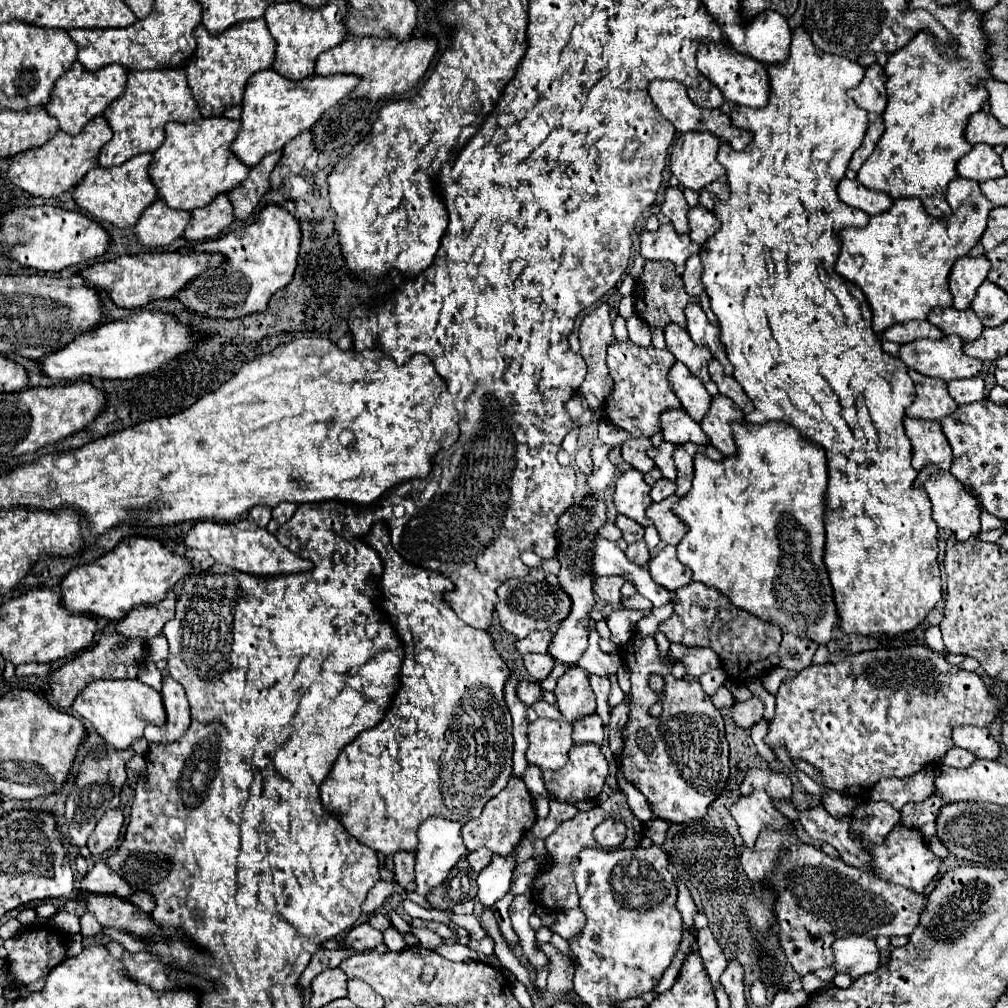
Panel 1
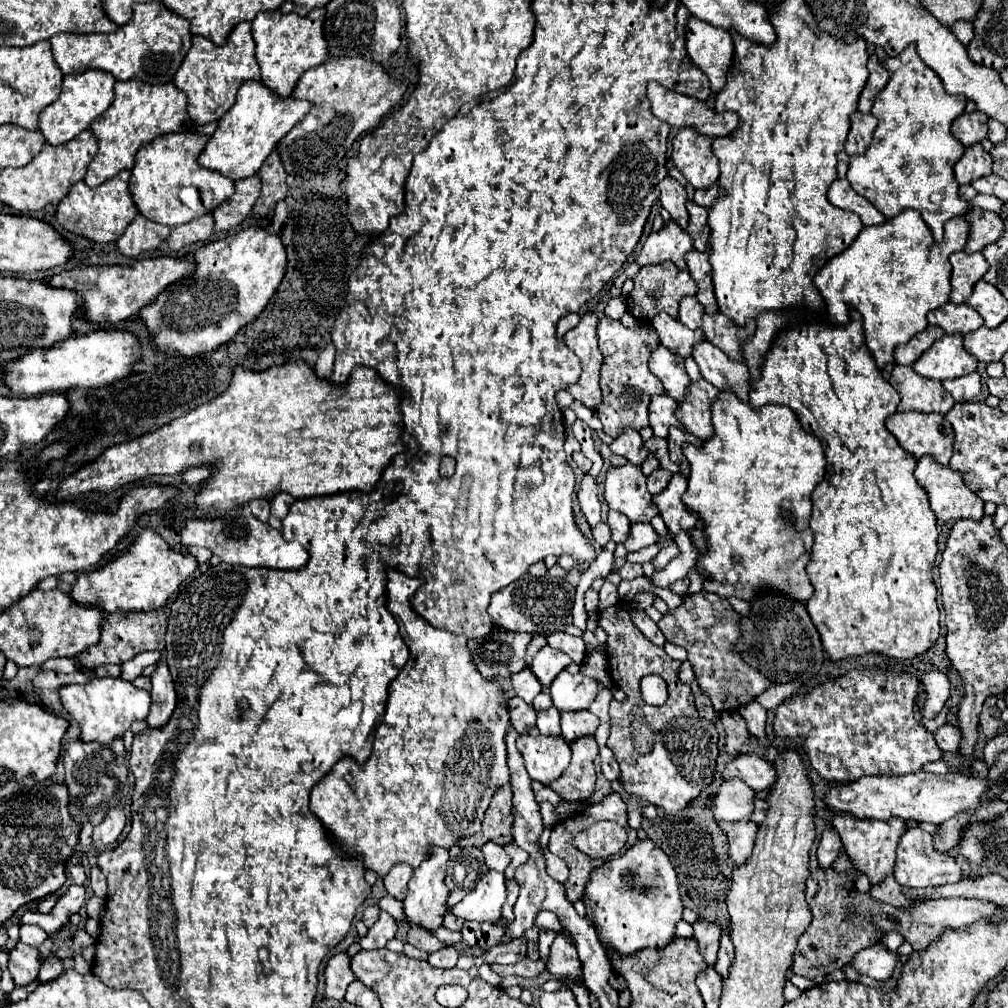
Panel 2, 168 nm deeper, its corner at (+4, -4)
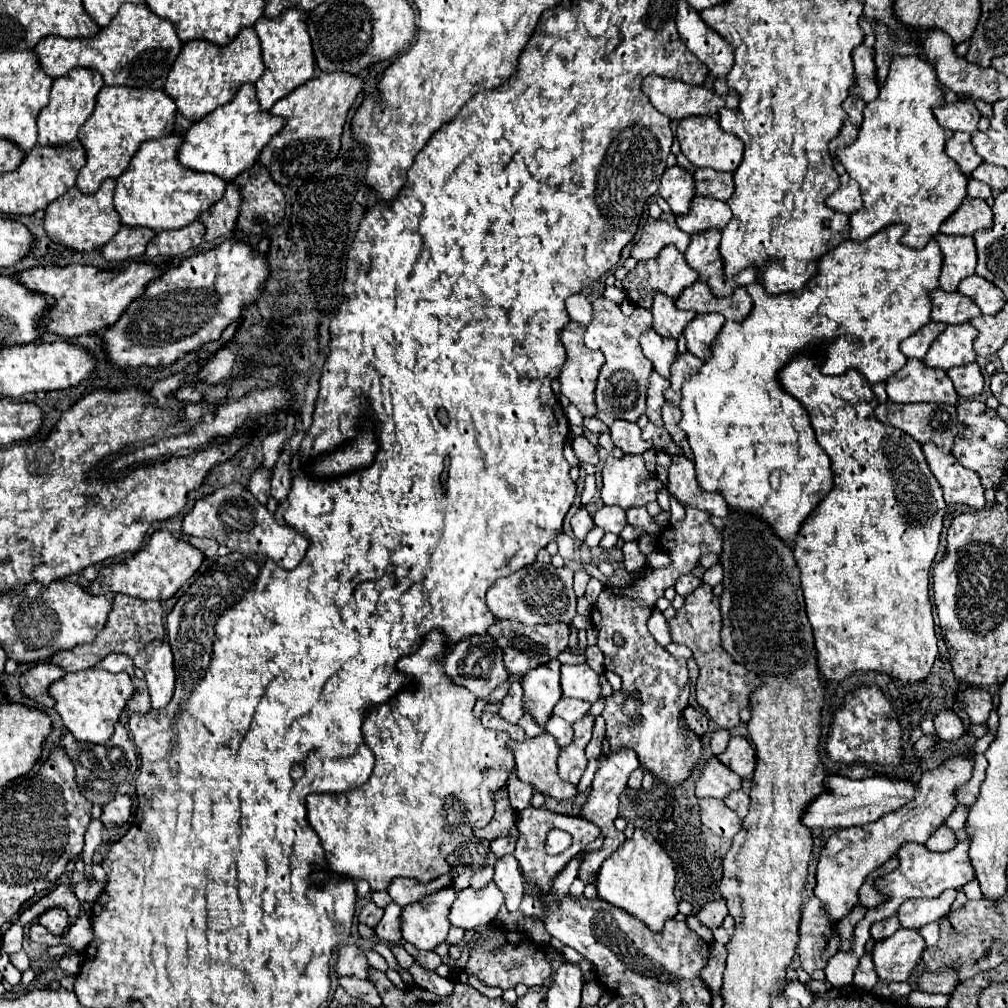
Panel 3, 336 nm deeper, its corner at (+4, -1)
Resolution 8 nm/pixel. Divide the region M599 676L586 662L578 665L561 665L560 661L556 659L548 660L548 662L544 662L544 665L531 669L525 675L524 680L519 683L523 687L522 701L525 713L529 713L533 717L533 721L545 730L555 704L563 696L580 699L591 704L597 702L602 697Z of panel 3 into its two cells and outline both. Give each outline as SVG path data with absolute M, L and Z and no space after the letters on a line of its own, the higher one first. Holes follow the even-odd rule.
M556 659L548 660L544 665L531 669L519 683L523 687L525 713L529 713L533 721L544 730L555 704L563 697L560 685L561 666Z
M587 663L563 664L560 670L560 685L563 696L595 703L602 697L599 676Z

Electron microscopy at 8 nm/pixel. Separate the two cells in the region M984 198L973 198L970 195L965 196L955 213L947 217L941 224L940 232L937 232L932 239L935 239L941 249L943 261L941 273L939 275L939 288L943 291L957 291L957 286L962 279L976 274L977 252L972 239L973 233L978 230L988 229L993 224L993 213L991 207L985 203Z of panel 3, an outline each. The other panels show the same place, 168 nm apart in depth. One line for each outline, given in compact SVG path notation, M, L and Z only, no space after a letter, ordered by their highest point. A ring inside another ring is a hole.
M965 196L955 213L941 224L940 232L944 235L972 236L978 230L988 229L993 224L991 207L984 198Z
M937 232L935 239L941 249L943 261L939 275L939 288L943 291L957 291L962 279L976 274L977 252L972 236L944 235Z

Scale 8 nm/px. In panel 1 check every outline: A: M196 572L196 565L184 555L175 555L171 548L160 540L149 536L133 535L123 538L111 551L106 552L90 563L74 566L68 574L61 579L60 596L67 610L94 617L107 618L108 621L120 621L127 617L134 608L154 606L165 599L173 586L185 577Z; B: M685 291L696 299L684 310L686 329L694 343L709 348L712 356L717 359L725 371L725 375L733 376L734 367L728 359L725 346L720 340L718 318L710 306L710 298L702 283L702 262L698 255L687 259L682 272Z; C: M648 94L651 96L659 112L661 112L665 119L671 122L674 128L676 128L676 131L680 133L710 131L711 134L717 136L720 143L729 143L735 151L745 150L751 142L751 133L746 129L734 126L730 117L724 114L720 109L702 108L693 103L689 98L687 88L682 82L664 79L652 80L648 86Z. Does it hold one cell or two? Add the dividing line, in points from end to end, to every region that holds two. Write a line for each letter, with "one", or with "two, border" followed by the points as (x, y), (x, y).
A: one
B: two, border (697, 302), (706, 317), (717, 325)
C: one

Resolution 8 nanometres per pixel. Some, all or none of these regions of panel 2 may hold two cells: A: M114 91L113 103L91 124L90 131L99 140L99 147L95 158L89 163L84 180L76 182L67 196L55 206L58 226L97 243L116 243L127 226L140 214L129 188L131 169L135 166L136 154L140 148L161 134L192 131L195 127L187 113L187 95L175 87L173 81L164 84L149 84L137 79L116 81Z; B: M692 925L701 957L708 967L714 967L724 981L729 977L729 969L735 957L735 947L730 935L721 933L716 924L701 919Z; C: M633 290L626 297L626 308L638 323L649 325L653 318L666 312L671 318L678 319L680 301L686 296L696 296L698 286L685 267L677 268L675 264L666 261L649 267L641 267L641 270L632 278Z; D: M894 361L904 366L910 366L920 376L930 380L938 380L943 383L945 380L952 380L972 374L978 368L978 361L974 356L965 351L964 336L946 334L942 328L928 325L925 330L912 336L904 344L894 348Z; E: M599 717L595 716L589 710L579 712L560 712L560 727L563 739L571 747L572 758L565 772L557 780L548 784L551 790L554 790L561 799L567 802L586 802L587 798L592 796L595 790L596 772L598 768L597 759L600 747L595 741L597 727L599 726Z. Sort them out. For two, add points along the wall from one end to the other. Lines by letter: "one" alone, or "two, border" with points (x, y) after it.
A: two, border (130, 170), (123, 169), (94, 187), (83, 181)
B: two, border (722, 933), (719, 938), (717, 959), (714, 967)
C: one
D: two, border (945, 334), (927, 349), (909, 364)
E: two, border (593, 736), (585, 735), (570, 745)

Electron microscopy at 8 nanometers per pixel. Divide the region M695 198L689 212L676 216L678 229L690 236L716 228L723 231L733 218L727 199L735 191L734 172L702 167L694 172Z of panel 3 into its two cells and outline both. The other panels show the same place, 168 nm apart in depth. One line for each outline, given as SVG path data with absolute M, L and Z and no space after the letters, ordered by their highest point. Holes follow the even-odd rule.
M702 167L694 172L695 194L727 202L735 191L734 172Z
M696 195L691 202L689 212L676 216L676 222L678 229L691 236L711 228L723 231L731 218L733 215L727 202L714 197Z

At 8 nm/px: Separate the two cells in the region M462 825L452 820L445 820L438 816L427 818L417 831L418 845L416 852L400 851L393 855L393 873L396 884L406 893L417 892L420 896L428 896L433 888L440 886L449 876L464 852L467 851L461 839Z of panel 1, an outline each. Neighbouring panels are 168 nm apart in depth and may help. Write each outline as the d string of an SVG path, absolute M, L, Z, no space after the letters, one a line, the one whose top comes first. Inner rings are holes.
M438 816L427 818L417 831L418 845L415 853L415 880L416 890L420 896L428 896L433 888L440 886L449 876L452 868L456 866L464 852L467 851L461 839L462 825L452 820L445 820Z
M400 851L393 855L393 873L396 884L401 886L406 893L416 890L415 880L415 853Z

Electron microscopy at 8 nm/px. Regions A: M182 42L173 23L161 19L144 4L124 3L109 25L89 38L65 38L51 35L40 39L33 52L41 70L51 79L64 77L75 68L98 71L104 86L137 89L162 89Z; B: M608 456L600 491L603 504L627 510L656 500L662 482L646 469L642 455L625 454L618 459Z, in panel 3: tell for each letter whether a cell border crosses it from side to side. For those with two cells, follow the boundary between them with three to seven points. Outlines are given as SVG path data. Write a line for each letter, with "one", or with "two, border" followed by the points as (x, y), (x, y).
A: one
B: one

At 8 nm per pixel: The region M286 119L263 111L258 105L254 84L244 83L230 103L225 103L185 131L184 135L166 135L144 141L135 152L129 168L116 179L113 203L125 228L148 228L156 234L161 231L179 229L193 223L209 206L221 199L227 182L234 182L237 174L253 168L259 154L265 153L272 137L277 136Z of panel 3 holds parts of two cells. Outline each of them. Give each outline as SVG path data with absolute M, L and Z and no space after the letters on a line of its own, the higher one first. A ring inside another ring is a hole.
M244 83L230 103L215 108L185 131L177 150L177 161L182 167L217 175L225 182L234 182L237 174L253 168L259 154L266 151L263 147L269 147L272 137L279 134L285 123L283 117L263 111L258 105L254 84Z
M171 134L144 141L140 145L140 149L135 152L135 156L131 159L129 168L116 179L113 203L121 226L125 226L125 228L148 228L156 234L161 231L179 229L196 221L201 213L221 199L227 182L217 175L199 173L182 167L177 161L177 150L179 150L181 142L182 136Z

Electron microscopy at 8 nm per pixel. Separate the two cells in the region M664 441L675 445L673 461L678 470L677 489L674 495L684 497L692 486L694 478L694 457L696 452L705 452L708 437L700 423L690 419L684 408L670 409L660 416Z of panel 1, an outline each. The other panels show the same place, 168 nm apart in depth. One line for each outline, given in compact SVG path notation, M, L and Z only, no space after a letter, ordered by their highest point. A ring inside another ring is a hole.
M682 407L662 412L660 421L660 431L663 433L664 441L675 445L675 447L678 444L686 443L708 444L708 437L701 429L700 423L690 419L687 411Z
M686 443L678 444L673 451L672 458L678 470L677 489L674 493L677 497L684 497L691 488L694 478L694 457L696 452L705 452L705 447L705 445Z

